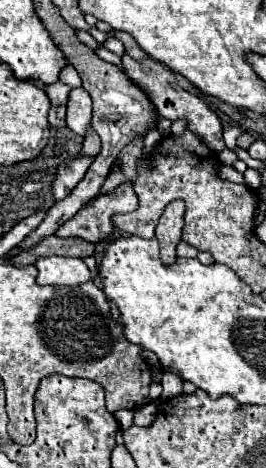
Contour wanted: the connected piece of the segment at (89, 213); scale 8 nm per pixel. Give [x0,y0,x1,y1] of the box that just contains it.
[55,182,139,242]

